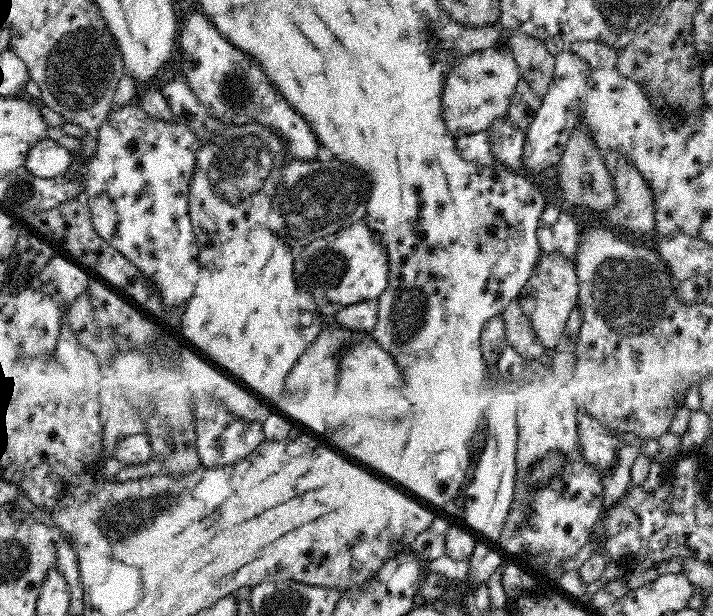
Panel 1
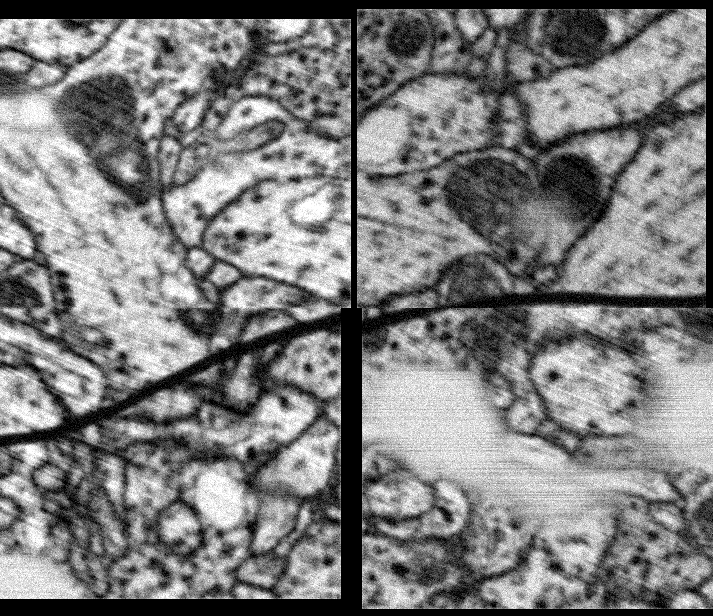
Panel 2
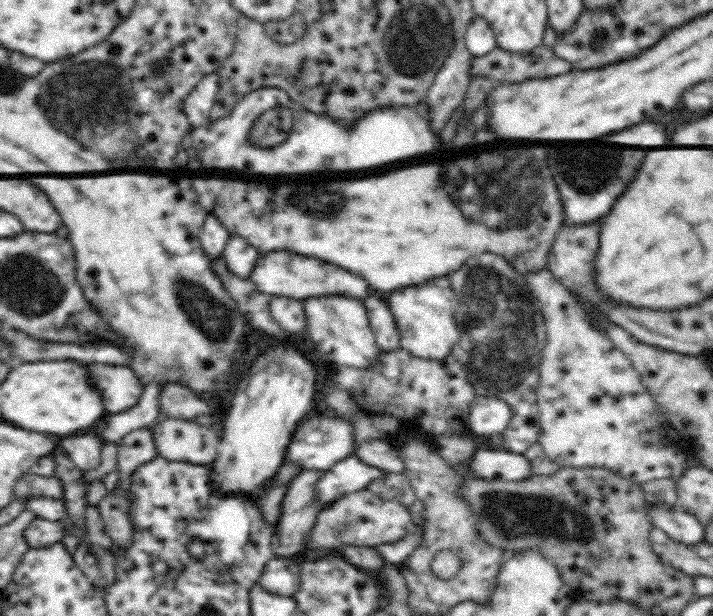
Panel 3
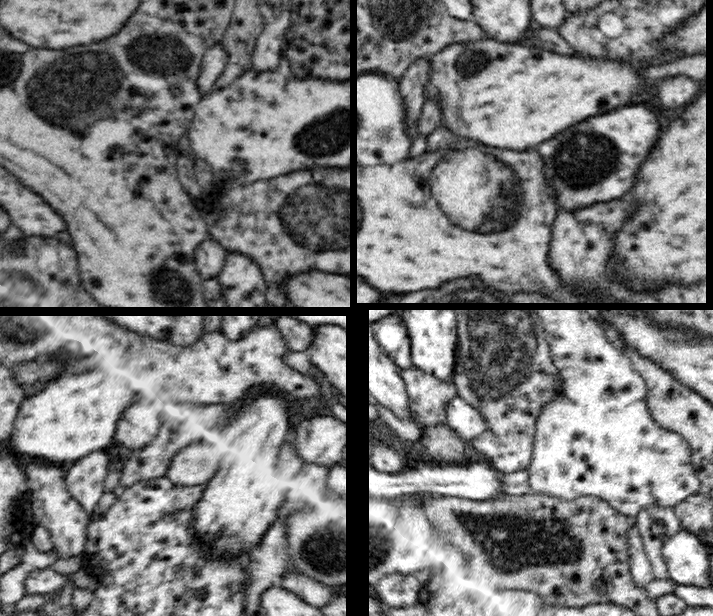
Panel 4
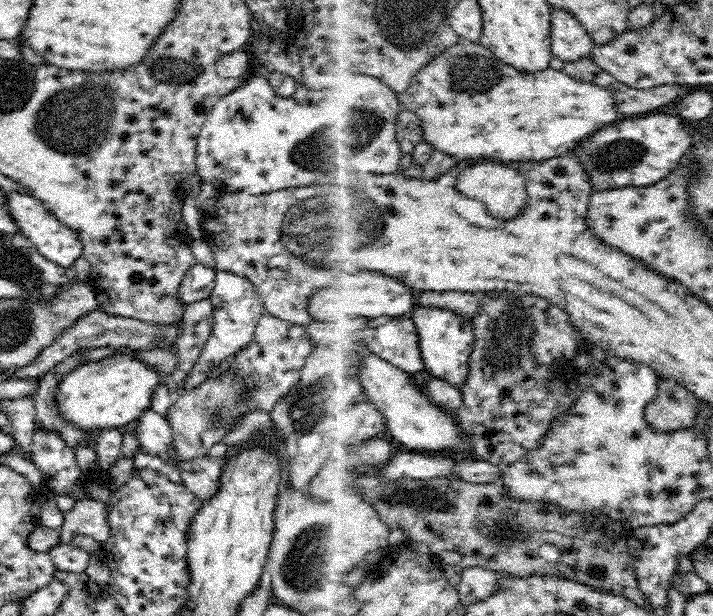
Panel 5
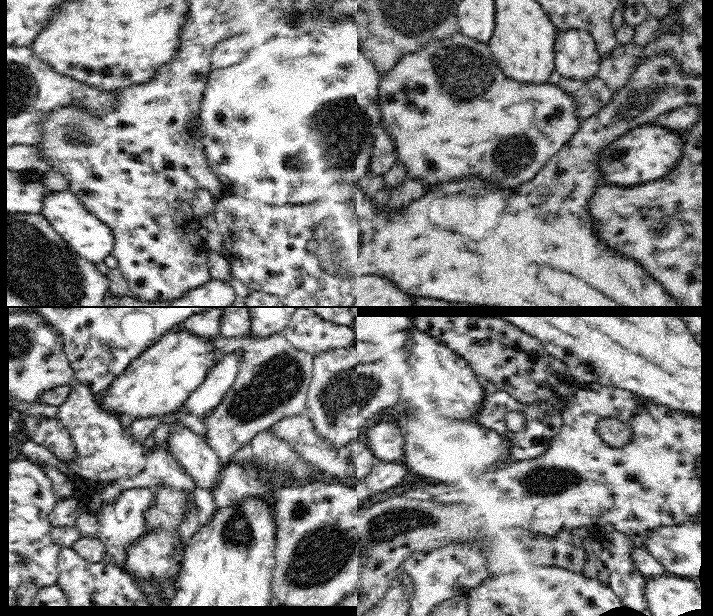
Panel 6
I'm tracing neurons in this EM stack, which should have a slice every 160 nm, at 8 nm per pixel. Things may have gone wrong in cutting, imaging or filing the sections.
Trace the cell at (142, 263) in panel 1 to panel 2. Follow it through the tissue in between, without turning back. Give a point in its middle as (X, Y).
(439, 115)

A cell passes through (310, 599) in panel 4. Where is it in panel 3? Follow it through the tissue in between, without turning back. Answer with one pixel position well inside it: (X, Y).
(282, 577)

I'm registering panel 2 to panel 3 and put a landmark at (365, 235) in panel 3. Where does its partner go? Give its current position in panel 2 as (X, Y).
(361, 257)

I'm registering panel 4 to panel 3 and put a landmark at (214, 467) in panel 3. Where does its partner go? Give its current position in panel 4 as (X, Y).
(216, 480)

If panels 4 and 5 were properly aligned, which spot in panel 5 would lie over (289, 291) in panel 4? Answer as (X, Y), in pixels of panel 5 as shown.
(288, 300)

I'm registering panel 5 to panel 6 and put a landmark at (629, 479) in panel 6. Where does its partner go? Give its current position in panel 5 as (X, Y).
(656, 477)

